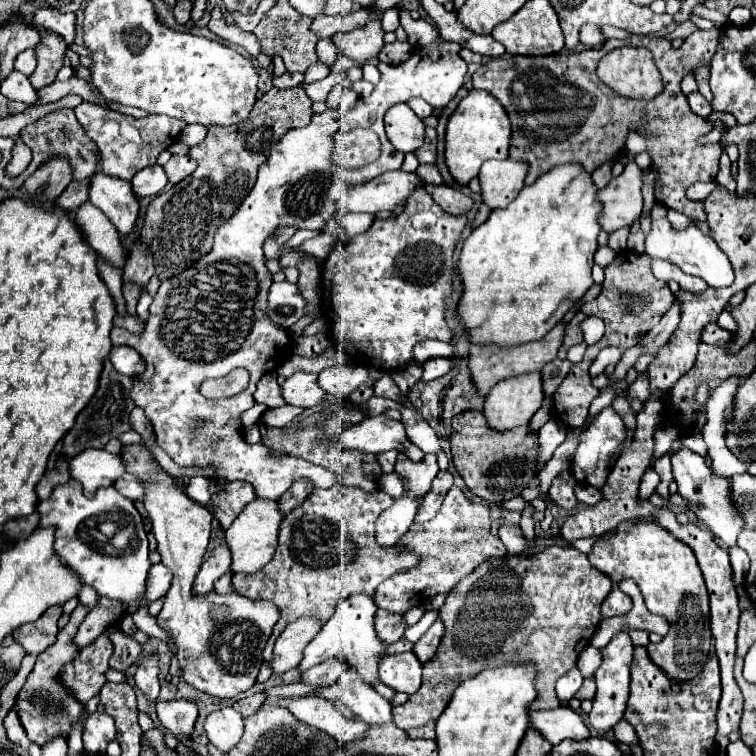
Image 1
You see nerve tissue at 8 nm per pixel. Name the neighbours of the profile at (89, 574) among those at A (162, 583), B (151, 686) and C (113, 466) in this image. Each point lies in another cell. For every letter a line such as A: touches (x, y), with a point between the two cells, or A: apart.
A: touches (145, 582)
B: apart
C: touches (82, 488)

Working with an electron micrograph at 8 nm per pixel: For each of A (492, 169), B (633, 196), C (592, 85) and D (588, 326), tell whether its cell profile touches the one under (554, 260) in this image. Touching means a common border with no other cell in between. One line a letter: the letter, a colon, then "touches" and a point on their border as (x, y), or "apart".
A: touches (510, 202)
B: touches (599, 211)
C: touches (559, 165)
D: apart

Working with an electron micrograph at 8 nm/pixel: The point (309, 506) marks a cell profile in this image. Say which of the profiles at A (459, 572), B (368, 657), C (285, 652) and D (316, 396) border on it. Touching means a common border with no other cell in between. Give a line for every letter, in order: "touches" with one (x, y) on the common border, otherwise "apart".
A: touches (401, 569)
B: touches (343, 599)
C: touches (290, 624)
D: apart

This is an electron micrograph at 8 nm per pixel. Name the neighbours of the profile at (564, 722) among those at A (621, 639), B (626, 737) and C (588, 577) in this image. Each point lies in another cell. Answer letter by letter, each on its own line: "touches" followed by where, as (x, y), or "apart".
A: touches (589, 726)
B: apart
C: touches (544, 708)

